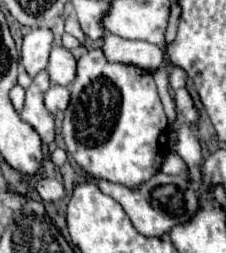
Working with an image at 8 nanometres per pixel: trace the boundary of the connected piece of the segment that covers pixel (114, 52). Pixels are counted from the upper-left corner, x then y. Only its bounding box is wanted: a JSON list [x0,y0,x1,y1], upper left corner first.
[103,35,165,71]

